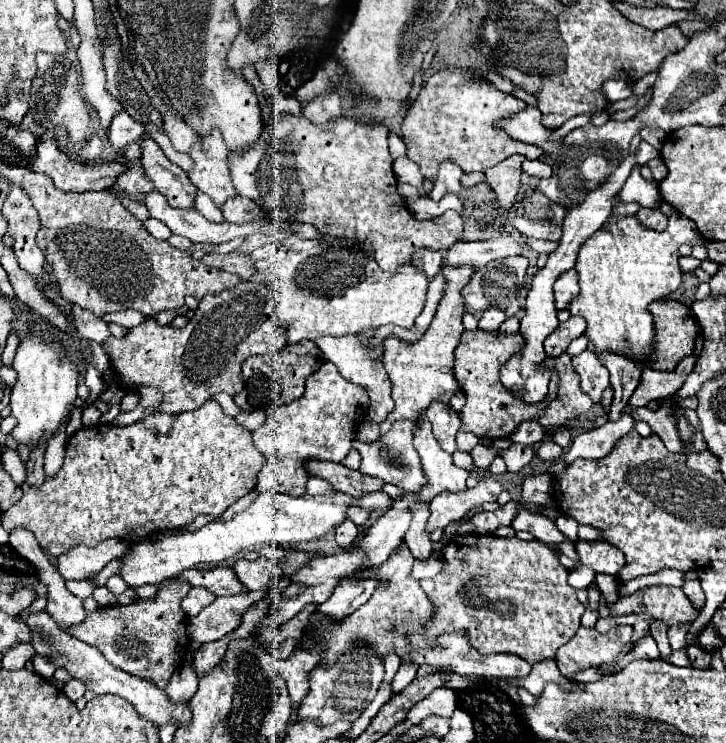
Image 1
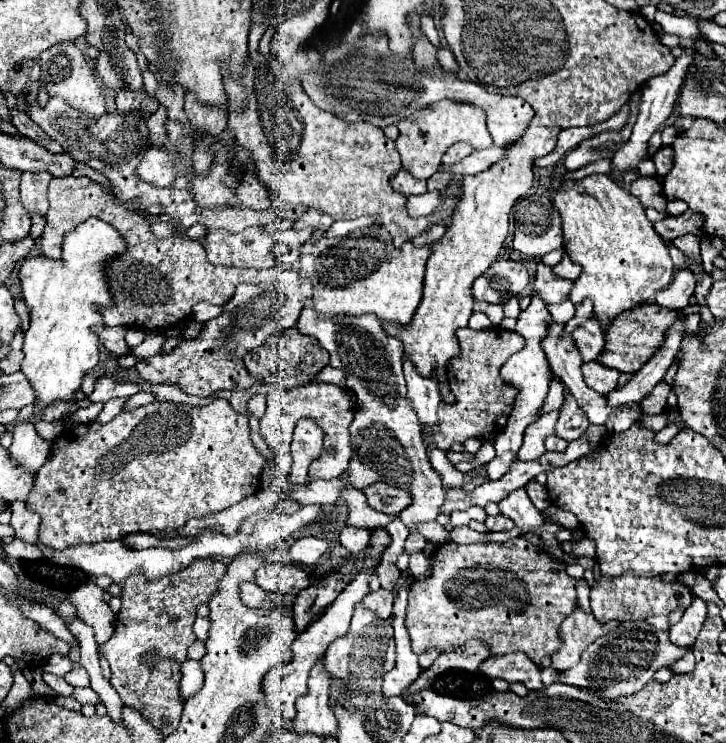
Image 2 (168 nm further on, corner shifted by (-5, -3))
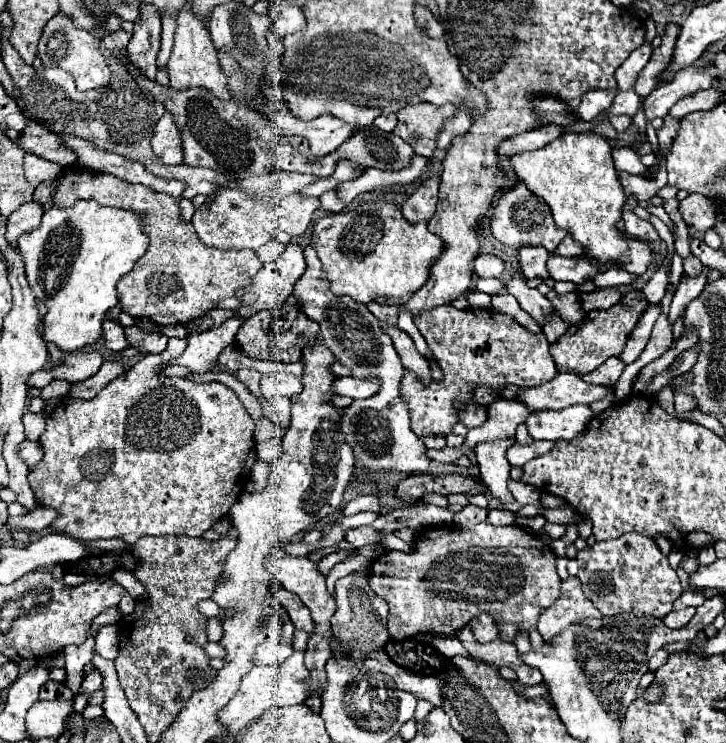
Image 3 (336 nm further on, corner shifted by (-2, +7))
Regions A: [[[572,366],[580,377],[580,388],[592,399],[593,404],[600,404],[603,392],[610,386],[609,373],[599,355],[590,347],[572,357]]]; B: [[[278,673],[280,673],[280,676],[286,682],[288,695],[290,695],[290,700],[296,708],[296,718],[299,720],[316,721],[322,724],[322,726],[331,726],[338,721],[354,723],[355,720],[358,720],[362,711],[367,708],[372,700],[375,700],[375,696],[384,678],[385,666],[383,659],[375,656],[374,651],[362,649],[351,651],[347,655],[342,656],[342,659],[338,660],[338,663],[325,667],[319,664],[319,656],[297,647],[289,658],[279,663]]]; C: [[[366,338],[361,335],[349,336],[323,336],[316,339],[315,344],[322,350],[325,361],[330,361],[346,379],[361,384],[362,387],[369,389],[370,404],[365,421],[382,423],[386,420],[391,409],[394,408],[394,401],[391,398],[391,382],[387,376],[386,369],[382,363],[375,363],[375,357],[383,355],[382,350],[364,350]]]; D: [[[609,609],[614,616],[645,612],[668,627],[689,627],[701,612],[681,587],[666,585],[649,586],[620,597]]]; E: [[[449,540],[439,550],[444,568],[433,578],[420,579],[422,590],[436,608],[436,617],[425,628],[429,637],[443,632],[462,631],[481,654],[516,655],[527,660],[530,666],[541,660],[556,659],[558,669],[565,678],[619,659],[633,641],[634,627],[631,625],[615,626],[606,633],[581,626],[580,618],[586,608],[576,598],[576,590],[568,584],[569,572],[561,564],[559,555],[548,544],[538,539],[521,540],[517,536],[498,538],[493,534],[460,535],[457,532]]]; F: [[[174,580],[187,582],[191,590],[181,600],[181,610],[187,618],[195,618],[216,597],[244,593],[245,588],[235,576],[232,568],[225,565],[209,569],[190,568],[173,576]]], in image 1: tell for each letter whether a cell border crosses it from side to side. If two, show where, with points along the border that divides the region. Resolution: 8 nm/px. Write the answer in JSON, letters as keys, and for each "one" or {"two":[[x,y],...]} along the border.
{"A":"one","B":{"two":[[319,664],[309,672],[307,691],[296,707]]},"C":"one","D":"one","E":{"two":[[580,625],[575,634],[556,652],[555,658]]},"F":{"two":[[191,587],[204,587],[217,596]]}}

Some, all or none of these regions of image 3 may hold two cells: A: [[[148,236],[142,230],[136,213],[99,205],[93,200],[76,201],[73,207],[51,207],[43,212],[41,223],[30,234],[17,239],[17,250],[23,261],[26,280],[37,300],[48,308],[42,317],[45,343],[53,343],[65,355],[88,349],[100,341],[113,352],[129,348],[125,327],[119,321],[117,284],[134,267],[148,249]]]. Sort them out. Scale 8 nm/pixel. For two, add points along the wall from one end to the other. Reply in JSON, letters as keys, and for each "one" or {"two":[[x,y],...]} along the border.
{"A":{"two":[[116,308],[112,307],[101,320],[102,340]]}}

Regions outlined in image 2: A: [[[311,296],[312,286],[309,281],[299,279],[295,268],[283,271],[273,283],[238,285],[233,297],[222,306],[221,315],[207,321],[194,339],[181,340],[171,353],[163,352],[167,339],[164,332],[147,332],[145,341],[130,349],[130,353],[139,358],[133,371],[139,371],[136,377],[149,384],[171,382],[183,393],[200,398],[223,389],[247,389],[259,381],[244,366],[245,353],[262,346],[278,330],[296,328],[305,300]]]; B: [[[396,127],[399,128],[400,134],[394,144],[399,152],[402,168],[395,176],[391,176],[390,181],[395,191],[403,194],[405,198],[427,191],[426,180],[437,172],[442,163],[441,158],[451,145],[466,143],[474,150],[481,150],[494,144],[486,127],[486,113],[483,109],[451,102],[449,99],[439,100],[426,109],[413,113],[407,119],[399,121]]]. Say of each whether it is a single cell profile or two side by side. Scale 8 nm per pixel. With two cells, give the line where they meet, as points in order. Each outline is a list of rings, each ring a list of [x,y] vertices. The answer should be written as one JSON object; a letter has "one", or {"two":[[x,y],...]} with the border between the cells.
{"A":"one","B":{"two":[[402,168],[405,167],[417,178],[425,180]]}}

